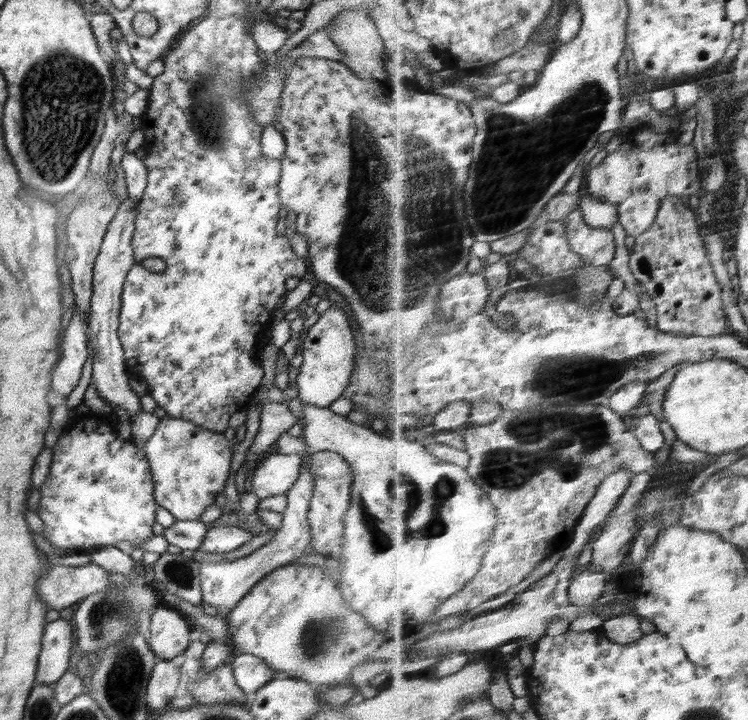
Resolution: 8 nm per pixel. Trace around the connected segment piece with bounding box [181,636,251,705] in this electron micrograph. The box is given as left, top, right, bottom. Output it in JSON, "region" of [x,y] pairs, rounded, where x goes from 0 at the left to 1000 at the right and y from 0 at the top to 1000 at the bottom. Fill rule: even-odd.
{"region":[[[261,883],[249,900],[245,935],[245,954],[249,964],[262,976],[270,978],[329,978],[336,967],[329,967],[318,956],[313,939],[309,938],[307,918],[294,922],[285,933],[277,933],[270,926],[270,914],[275,894]]]}

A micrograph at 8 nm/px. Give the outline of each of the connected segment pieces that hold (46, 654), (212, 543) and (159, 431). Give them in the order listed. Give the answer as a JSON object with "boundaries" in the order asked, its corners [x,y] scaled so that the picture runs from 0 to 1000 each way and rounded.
{"boundaries":[[[[79,858],[61,864],[56,878],[56,903],[51,908],[47,949],[71,953],[92,926],[96,865]]],[[[293,729],[275,735],[273,751],[265,760],[265,764],[273,767],[291,767],[299,769],[313,765],[337,749],[340,743],[333,736],[318,731]]],[[[221,578],[214,582],[203,607],[193,614],[190,624],[201,646],[206,668],[206,692],[209,700],[221,706],[239,722],[265,722],[275,704],[289,697],[289,689],[298,686],[299,674],[306,664],[311,619],[320,613],[316,608],[303,611],[297,601],[277,597],[250,583]]]]}

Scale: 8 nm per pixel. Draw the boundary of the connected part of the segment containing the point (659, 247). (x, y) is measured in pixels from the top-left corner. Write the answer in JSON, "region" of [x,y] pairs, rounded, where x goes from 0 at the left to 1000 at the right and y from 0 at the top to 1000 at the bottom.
{"region":[[[893,272],[893,275],[888,275],[878,310],[865,324],[850,331],[844,371],[872,415],[877,418],[880,456],[885,461],[904,465],[960,467],[960,464],[968,464],[968,458],[973,456],[972,431],[965,419],[967,399],[957,386],[959,378],[952,372],[952,364],[947,361],[943,328],[936,328],[936,314],[933,314],[936,308],[932,299],[929,285],[917,286],[912,274]]]}

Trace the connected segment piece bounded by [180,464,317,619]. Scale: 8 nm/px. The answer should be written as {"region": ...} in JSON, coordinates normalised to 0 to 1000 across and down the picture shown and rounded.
{"region":[[[410,644],[404,647],[398,665],[382,683],[382,707],[378,711],[376,731],[366,742],[352,754],[350,760],[340,764],[332,772],[311,778],[310,781],[273,782],[262,779],[258,772],[261,765],[246,764],[242,775],[254,775],[267,789],[269,822],[271,836],[282,839],[293,846],[290,853],[294,858],[303,858],[305,851],[318,839],[318,835],[334,821],[334,818],[364,792],[392,782],[402,772],[424,769],[416,757],[414,729],[410,721],[413,700],[420,678],[420,657],[412,651]]]}

